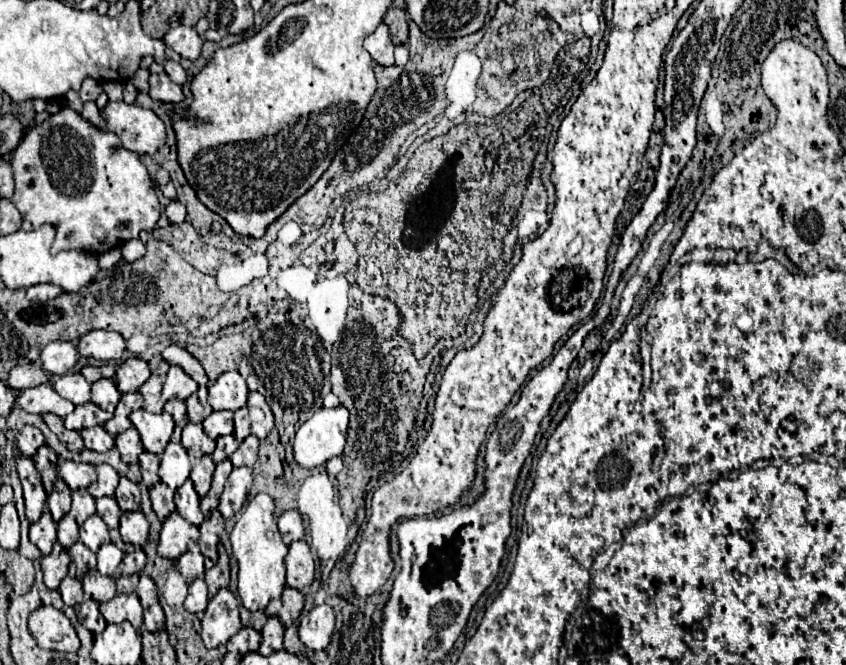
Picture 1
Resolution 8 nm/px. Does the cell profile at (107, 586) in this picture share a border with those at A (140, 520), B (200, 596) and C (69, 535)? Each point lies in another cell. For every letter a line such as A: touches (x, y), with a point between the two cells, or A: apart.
A: apart
B: apart
C: apart

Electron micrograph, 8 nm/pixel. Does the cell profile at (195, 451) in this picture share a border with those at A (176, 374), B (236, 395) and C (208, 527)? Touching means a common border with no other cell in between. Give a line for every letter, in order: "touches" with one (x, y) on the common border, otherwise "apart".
A: apart
B: apart
C: apart

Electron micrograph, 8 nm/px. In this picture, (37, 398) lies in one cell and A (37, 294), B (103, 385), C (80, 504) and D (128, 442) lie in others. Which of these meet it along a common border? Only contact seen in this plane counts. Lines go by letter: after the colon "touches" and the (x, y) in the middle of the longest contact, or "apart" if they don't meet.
A: apart
B: apart
C: apart
D: apart

